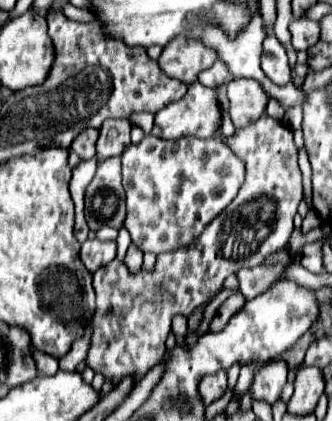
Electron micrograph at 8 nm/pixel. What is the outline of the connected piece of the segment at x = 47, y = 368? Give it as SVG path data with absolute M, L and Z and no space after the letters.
M35 351L35 363L37 363L37 371L39 375L53 375L57 369L59 369L59 359L47 355L47 353L41 353L41 351Z

